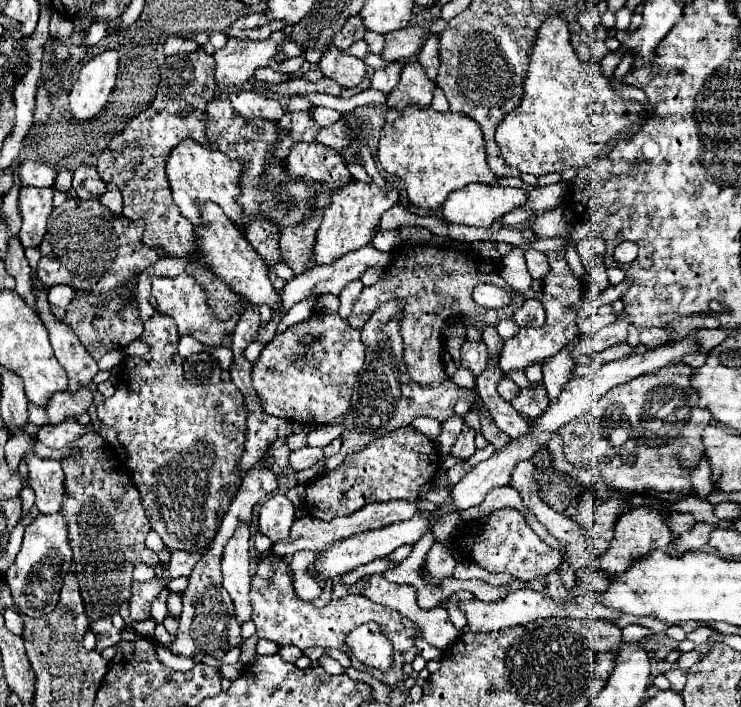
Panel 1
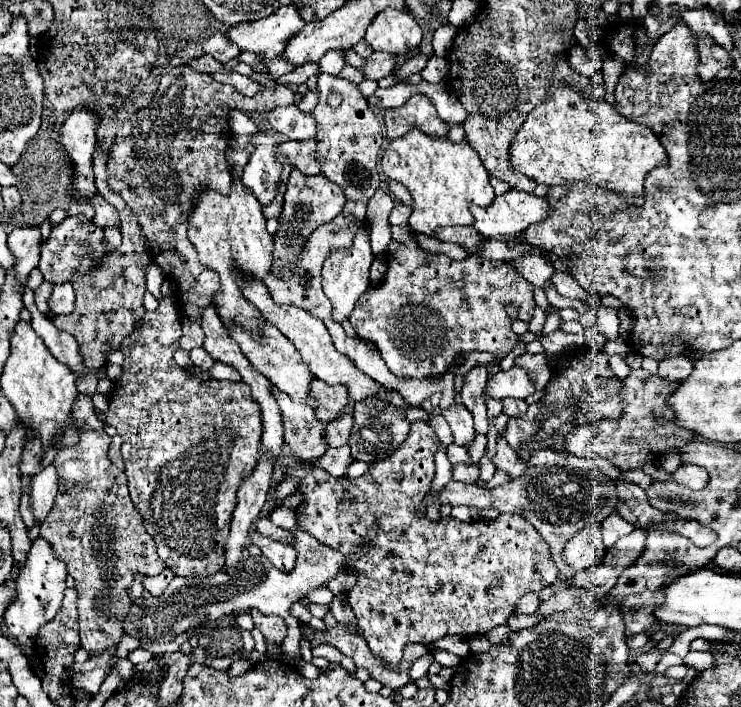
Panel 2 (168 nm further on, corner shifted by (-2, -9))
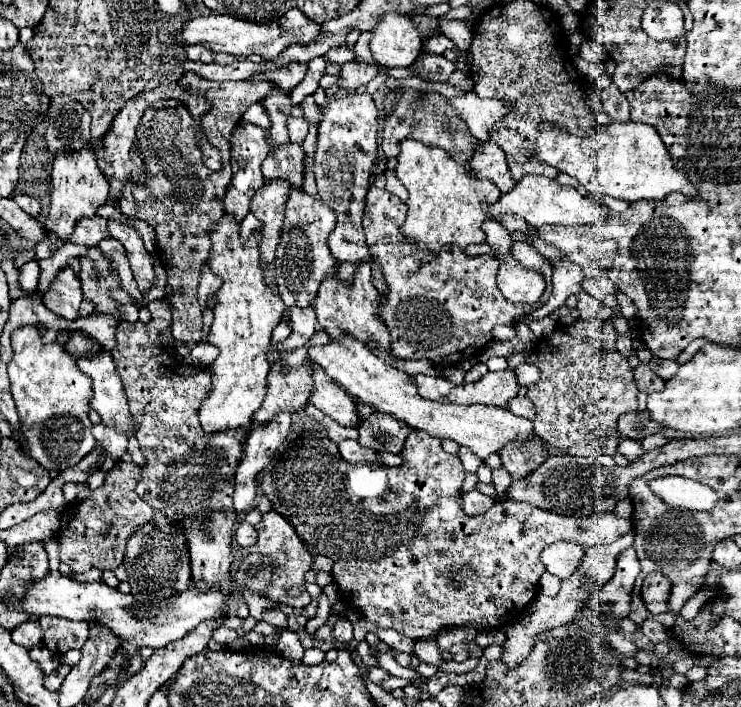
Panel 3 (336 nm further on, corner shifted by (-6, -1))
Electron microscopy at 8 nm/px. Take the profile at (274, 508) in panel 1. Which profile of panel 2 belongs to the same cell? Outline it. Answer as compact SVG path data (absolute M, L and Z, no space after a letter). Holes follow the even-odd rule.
M258 532L253 533L253 543L261 549L261 553L277 567L277 569L293 569L295 567L295 549L293 543L281 543Z

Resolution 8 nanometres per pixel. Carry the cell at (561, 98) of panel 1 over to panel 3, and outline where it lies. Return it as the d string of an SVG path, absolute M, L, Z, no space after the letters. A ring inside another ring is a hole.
M613 121L609 127L595 131L587 139L541 123L541 131L537 133L537 155L561 173L575 177L585 191L595 195L609 195L631 203L641 199L661 201L673 191L683 193L687 199L699 197L697 187L675 169L665 143L657 135L657 129L647 123Z

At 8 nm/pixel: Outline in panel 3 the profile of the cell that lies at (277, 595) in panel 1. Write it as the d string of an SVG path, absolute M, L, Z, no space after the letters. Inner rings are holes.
M267 609L267 611L263 613L263 621L271 623L271 625L283 629L283 631L287 629L287 615L285 615L283 611L279 611L279 609Z

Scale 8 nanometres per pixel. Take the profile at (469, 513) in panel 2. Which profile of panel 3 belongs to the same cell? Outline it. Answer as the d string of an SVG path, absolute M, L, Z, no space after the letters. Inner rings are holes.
M471 489L467 493L463 493L463 511L469 515L469 517L475 517L475 515L483 515L485 511L489 511L493 507L495 499L479 493L477 489Z

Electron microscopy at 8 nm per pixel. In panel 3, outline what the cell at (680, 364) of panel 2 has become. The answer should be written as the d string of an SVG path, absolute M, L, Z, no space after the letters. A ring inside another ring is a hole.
M653 357L651 359L651 363L649 363L649 367L651 367L651 371L655 373L655 375L659 375L661 379L671 379L671 375L673 373L677 373L677 369L679 369L679 363L677 361L669 361L669 359L659 359L659 357Z

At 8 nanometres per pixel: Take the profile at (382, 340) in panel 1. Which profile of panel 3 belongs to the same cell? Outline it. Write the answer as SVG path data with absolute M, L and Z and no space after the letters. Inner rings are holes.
M373 413L359 427L359 443L375 451L401 453L407 435L409 435L407 423L395 419L389 413Z

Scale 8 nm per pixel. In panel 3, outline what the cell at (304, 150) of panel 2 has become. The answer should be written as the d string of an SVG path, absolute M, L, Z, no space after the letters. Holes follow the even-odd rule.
M287 143L287 147L279 147L277 151L271 151L267 159L263 161L263 177L265 181L285 179L291 187L303 185L303 147L295 143Z

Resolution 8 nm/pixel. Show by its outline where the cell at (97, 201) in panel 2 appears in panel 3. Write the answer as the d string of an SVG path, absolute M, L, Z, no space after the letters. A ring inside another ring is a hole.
M109 223L109 231L111 231L111 237L121 241L121 245L125 247L125 253L129 257L129 265L137 279L139 291L147 293L155 285L155 271L153 271L153 261L147 249L143 247L141 237L137 235L133 227L123 225L123 223Z

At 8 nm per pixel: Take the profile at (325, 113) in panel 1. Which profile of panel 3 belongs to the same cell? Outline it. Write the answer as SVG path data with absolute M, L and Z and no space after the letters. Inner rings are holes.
M289 117L287 129L289 129L289 135L291 135L291 143L301 145L303 139L307 137L307 133L309 133L309 123L305 121L305 117L299 117L299 119Z

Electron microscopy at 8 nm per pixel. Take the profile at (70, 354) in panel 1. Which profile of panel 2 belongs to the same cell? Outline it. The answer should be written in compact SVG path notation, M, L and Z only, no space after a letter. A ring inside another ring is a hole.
M87 393L77 395L71 409L71 419L73 419L73 427L79 433L79 441L75 445L61 447L57 457L53 459L57 465L57 475L59 475L59 493L57 493L51 513L47 515L47 519L43 521L39 529L41 529L41 537L49 539L55 555L61 561L65 561L67 573L75 579L75 589L79 593L77 611L79 611L81 647L89 651L89 655L99 655L99 651L119 643L125 633L123 625L127 621L129 607L133 605L129 597L129 589L135 581L135 573L159 575L165 569L165 563L161 563L155 551L153 537L145 531L141 515L133 507L125 473L119 467L115 467L107 457L111 437L105 433L103 421L95 417L93 395L87 395Z

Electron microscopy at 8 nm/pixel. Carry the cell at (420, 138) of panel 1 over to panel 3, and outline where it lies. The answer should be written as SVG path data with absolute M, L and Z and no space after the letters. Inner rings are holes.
M401 141L397 179L409 193L407 199L407 219L401 225L401 235L421 251L429 251L435 257L443 245L457 245L465 249L473 243L485 243L485 233L481 229L489 215L481 209L481 203L495 203L501 191L485 179L473 179L467 173L467 165L461 165L441 149L417 143Z

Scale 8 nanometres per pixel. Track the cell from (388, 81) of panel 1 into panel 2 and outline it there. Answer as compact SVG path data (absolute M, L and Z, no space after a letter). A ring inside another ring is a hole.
M421 53L421 55L405 61L401 67L397 67L397 71L393 73L393 79L395 79L397 83L399 83L399 81L405 81L407 77L411 77L411 75L415 75L415 73L421 73L425 65L427 65L427 55Z

